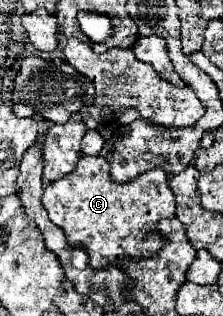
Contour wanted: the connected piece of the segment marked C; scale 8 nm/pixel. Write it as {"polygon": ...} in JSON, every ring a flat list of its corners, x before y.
{"polygon":[[80,156,80,160,76,162,76,168,70,174,66,174,64,178,58,178,56,182,50,182,44,188,42,204,44,204,50,220,66,232,66,238,70,244,86,246,86,250,90,254,90,264,94,270,104,268,108,262,118,264,118,260,122,260,126,256,128,258,148,258,150,254,160,250,160,244,162,244,162,236,154,230,154,222,176,216,174,214,174,210,176,210,174,194,172,194,166,174,162,170,144,172,140,178,132,180,130,184,118,186,116,182,112,182,108,178,108,162,104,162,104,158,100,158,100,156]]}

